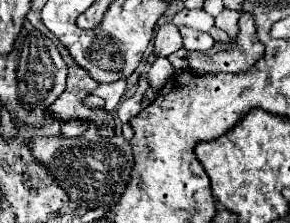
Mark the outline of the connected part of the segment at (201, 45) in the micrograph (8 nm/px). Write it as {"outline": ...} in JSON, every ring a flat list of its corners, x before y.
{"outline":[[181,27,181,35,183,35,183,47,187,51,207,51,215,43,209,33,201,33,189,27]]}

